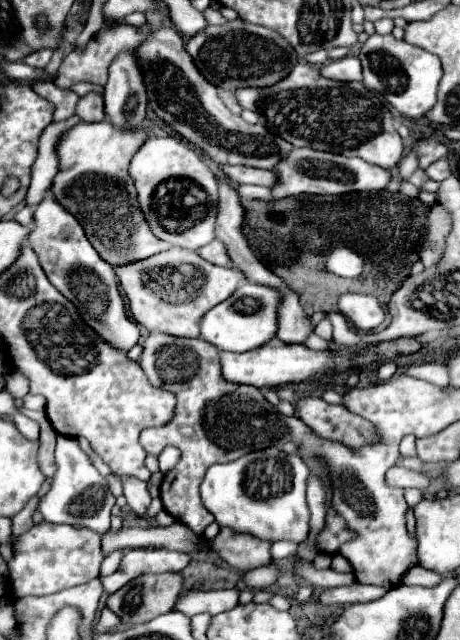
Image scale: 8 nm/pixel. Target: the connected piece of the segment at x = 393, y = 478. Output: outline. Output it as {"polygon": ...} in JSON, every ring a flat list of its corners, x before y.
{"polygon":[[392,466,386,472,386,484,394,486,394,488,408,488,408,486,426,488,428,486,428,478,418,474,418,472,412,472,412,470,406,470,406,468,400,468,400,466]]}

